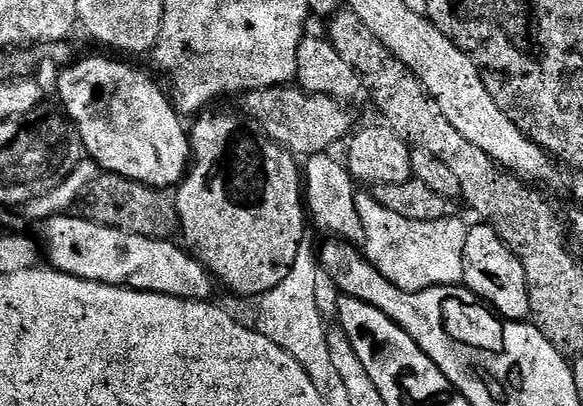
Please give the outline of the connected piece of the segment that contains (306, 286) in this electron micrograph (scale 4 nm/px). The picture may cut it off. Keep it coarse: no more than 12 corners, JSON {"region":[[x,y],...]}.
{"region":[[312,264],[256,297],[262,332],[319,376],[343,388],[332,365]]}

